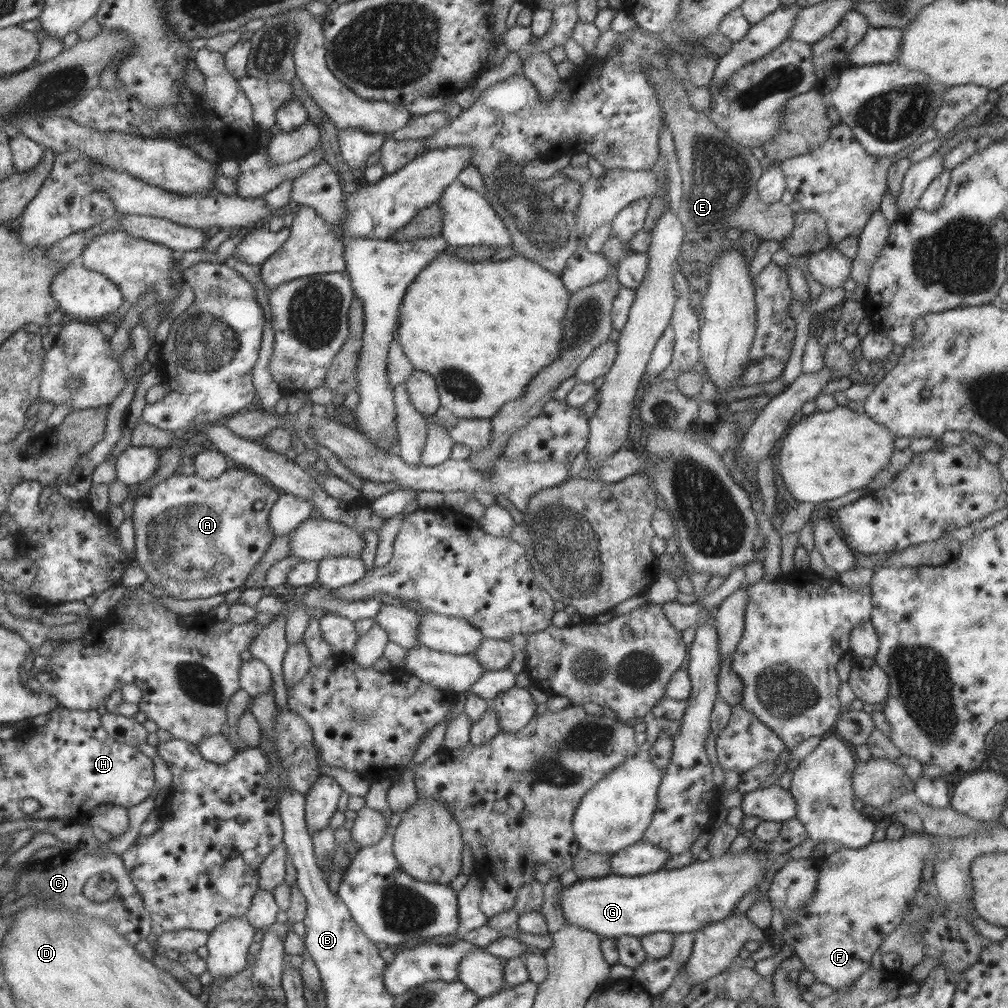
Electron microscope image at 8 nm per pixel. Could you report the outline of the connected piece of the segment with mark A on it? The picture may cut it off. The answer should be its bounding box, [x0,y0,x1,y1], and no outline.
[131,463,279,600]

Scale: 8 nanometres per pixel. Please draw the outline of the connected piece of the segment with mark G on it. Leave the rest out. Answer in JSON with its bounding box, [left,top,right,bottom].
[558,849,767,938]

